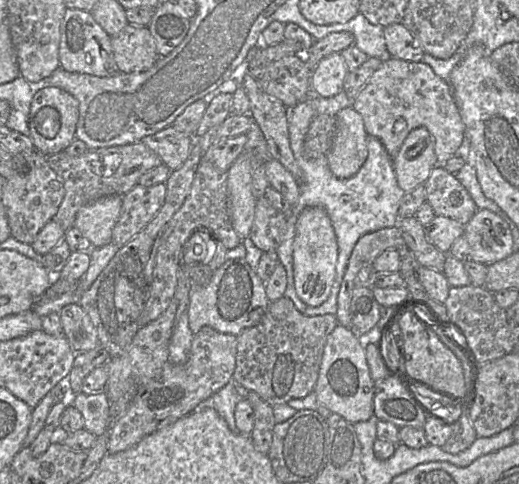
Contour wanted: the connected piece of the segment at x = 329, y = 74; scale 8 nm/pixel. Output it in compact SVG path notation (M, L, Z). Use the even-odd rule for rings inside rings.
M341 53L329 54L320 60L311 71L312 93L319 97L329 98L342 92L348 72Z

